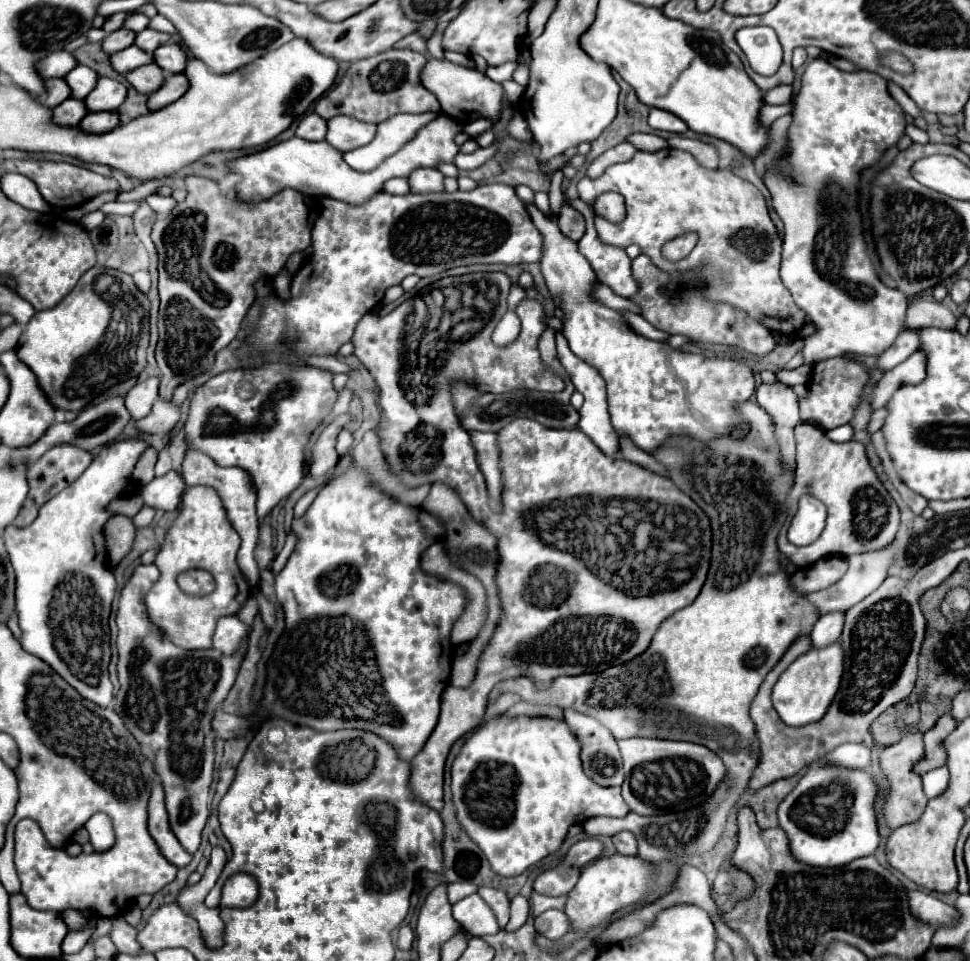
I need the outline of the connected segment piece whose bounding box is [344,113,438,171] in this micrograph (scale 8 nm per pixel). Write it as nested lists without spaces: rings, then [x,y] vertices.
[[[398,113],[378,125],[378,133],[374,135],[374,139],[368,145],[344,153],[344,161],[352,169],[370,171],[370,169],[378,167],[386,157],[390,157],[398,149],[402,149],[402,145],[406,145],[406,141],[414,139],[414,133],[418,133],[418,129],[422,129],[436,117],[438,117],[436,113],[420,113],[420,115]]]

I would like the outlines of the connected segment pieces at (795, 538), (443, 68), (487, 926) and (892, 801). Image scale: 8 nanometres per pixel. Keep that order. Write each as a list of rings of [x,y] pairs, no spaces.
[[[804,495],[790,525],[790,543],[794,545],[814,543],[824,529],[824,521],[826,521],[824,503],[814,499],[812,495]]]
[[[428,57],[426,65],[420,71],[420,81],[430,93],[436,95],[436,99],[440,103],[440,111],[444,115],[448,115],[450,119],[454,119],[454,121],[458,121],[462,125],[470,123],[474,119],[480,119],[480,117],[486,117],[492,123],[498,123],[504,89],[502,89],[500,83],[494,83],[492,79],[488,79],[478,69],[462,67],[462,65],[456,65],[456,63],[448,61],[448,59]]]
[[[478,893],[471,894],[453,905],[452,914],[472,936],[494,935],[500,931],[492,909]]]
[[[910,733],[910,735],[902,735],[902,739],[892,745],[890,749],[884,749],[880,755],[880,763],[882,769],[886,773],[886,779],[890,783],[890,795],[886,799],[886,807],[884,807],[884,815],[890,827],[900,827],[906,823],[914,823],[920,819],[922,811],[926,809],[928,797],[922,791],[922,777],[914,771],[914,765],[924,757],[924,741],[922,741],[922,733]]]

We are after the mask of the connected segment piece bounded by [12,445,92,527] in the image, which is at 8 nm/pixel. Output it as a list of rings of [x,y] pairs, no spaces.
[[[56,445],[50,451],[46,451],[28,469],[28,485],[30,485],[30,491],[28,491],[28,497],[26,497],[26,501],[24,501],[24,505],[22,505],[18,517],[14,519],[12,525],[14,527],[26,527],[26,525],[30,525],[36,519],[40,507],[46,501],[50,501],[54,495],[58,495],[62,489],[66,489],[72,481],[76,481],[84,473],[84,469],[90,465],[90,461],[92,461],[92,455],[88,451],[84,451],[84,449],[74,447],[74,445]]]

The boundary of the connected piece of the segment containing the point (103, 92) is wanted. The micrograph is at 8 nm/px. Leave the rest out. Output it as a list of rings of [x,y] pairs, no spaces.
[[[100,77],[94,91],[84,99],[90,111],[118,111],[124,103],[128,89],[110,77]]]

